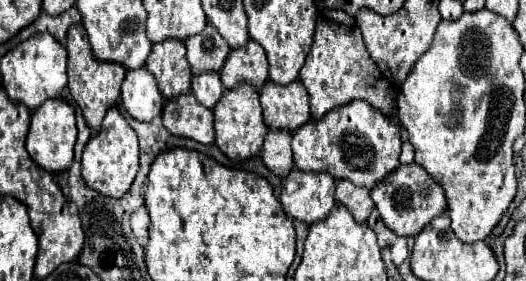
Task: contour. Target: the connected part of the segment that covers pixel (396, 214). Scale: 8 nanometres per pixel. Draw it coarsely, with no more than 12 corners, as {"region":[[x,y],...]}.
{"region":[[416,162],[370,190],[382,222],[416,236],[446,194]]}

